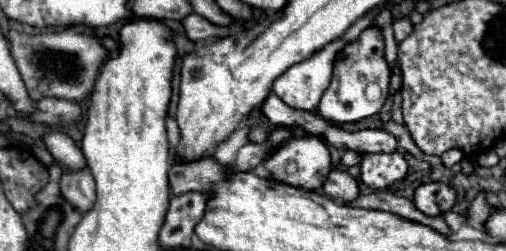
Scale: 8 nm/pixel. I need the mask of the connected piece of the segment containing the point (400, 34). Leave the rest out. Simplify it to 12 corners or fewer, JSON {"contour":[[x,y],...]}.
{"contour":[[409,17],[395,20],[394,37],[398,43],[413,31]]}

